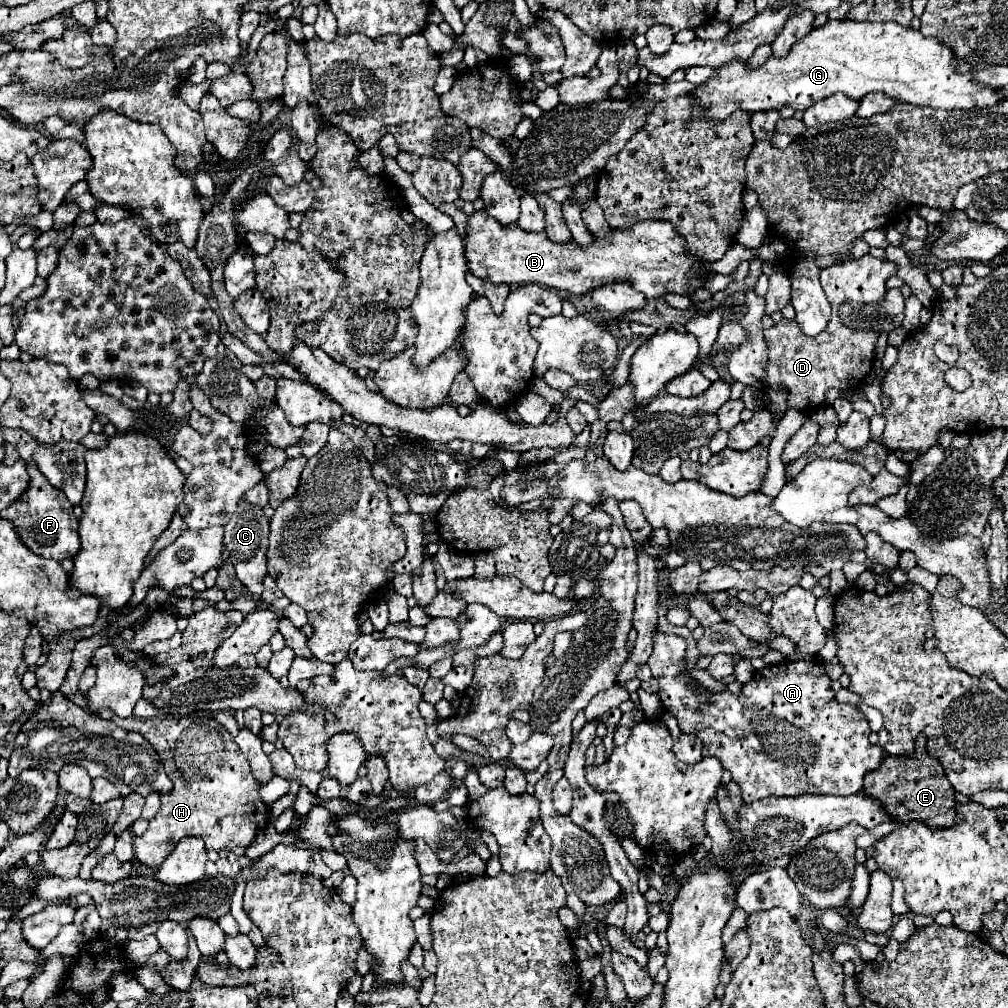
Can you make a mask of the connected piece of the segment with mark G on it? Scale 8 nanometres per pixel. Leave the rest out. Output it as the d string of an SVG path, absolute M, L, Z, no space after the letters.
M849 19L827 21L823 27L811 29L803 39L795 41L785 57L771 55L763 65L749 67L747 61L731 61L731 65L721 65L715 69L715 77L697 85L693 97L701 103L703 121L723 121L735 109L743 109L747 113L753 111L769 111L781 109L785 105L795 111L805 111L815 101L825 99L833 93L845 93L851 99L861 99L867 93L885 93L895 101L911 103L917 107L931 109L975 109L975 107L991 107L999 101L999 93L991 87L981 87L971 81L969 65L957 61L953 51L937 41L935 37L923 37L921 31L911 27L903 27L895 21L891 23L859 23Z

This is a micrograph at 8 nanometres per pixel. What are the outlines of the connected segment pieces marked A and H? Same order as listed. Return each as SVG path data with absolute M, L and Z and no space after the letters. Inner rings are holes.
M791 587L787 593L781 593L779 597L773 599L775 605L771 609L771 627L779 633L779 635L787 635L793 643L797 643L797 653L799 653L799 661L783 661L779 665L765 665L761 671L755 671L753 679L749 683L743 685L743 691L739 697L731 695L729 691L725 693L719 693L719 695L711 695L711 703L709 705L699 705L693 691L687 689L687 685L683 683L683 677L681 677L681 659L685 657L685 639L679 637L679 635L667 635L667 633L661 633L661 631L655 631L655 637L653 637L653 653L647 661L653 677L659 681L659 697L663 701L663 707L677 717L679 721L679 727L681 731L685 733L693 733L697 739L703 741L703 757L717 757L723 765L723 769L731 771L731 777L733 781L741 787L741 793L743 793L743 799L745 803L753 803L753 801L759 801L759 799L765 799L765 797L781 797L781 795L791 795L791 797L799 797L799 795L805 795L805 793L811 793L811 795L855 795L855 793L861 793L863 791L863 777L867 771L873 771L881 765L881 759L883 759L883 749L879 745L869 745L867 741L867 721L863 719L861 711L857 709L857 705L853 703L841 703L835 699L835 691L831 689L831 679L825 675L825 665L821 659L817 659L817 653L823 649L825 645L825 629L819 625L817 617L815 617L815 595L811 591L805 591L801 587ZM695 709L701 709L701 715L695 713Z
M111 715L111 719L123 729L133 729L141 733L151 743L151 747L155 747L167 777L173 781L171 791L159 793L161 809L149 821L149 829L135 839L135 855L141 863L145 863L147 867L159 867L161 861L175 849L177 841L183 837L201 837L209 851L247 847L255 839L257 831L267 827L269 807L259 797L261 785L255 783L255 777L247 763L223 765L223 769L207 769L203 777L183 777L183 773L179 773L179 765L175 765L175 741L179 741L179 737L183 737L183 729L191 725L191 717L153 717L141 721L139 717L119 719Z

